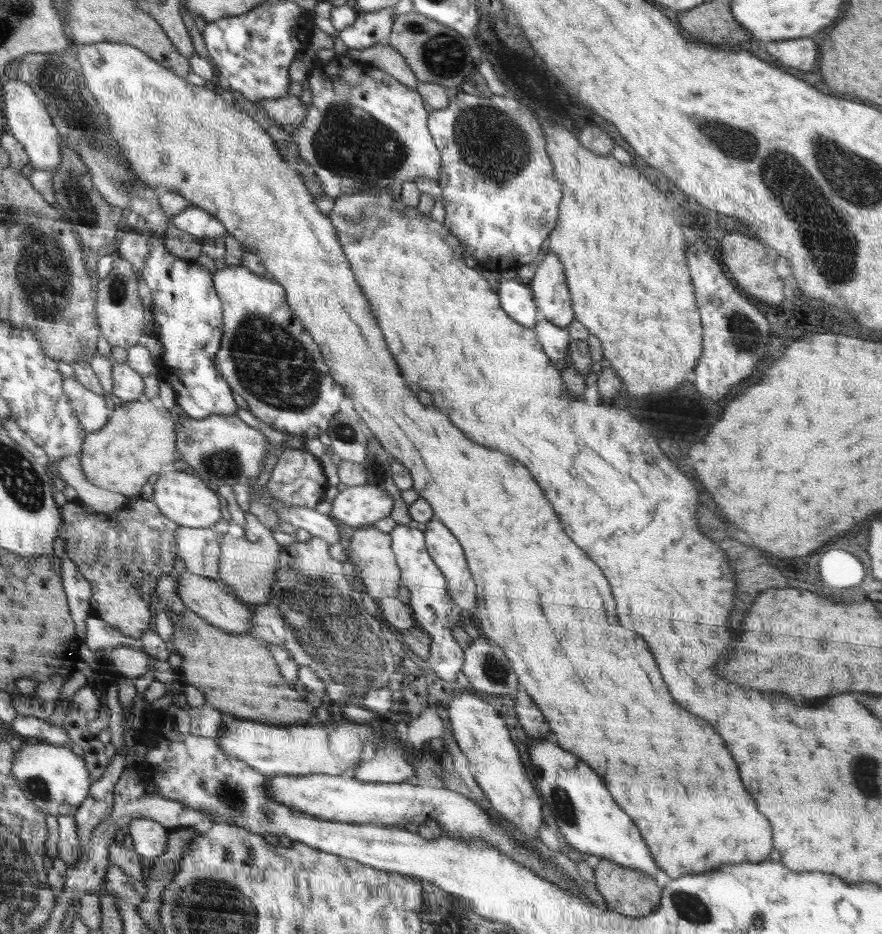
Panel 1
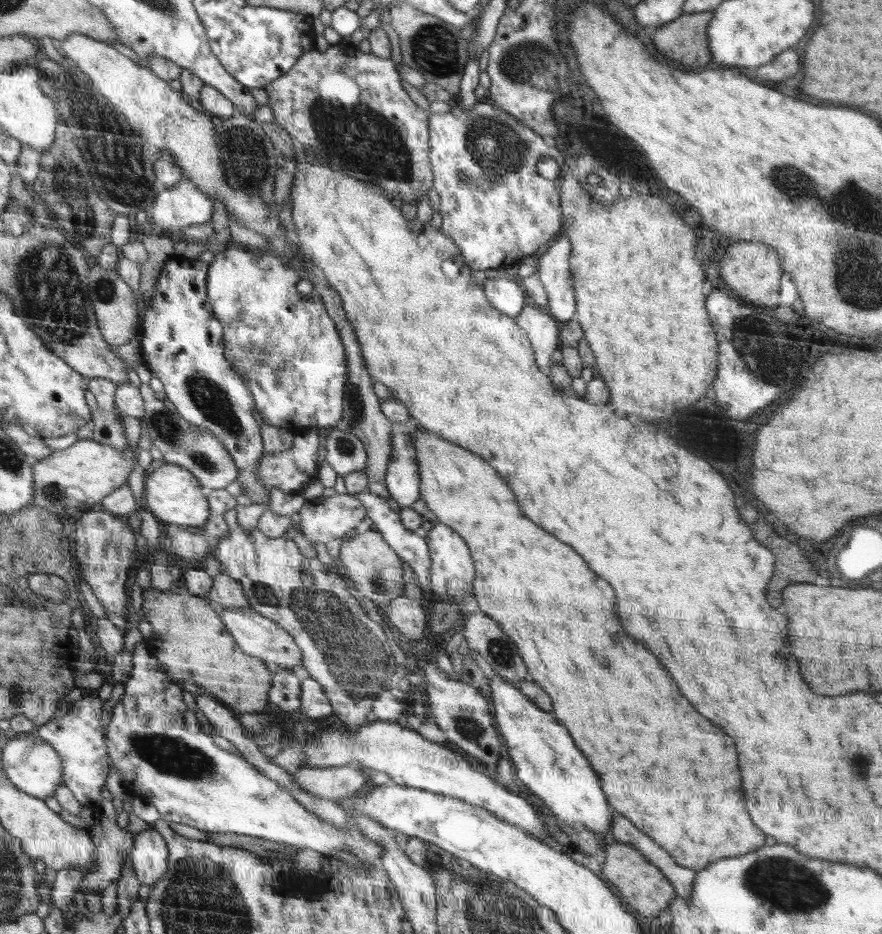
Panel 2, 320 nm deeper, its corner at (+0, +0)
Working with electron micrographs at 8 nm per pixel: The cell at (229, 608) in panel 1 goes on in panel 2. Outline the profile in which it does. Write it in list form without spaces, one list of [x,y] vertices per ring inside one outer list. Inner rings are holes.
[[[219,606],[219,615],[225,624],[226,630],[237,642],[238,648],[246,652],[248,656],[256,656],[260,660],[266,660],[275,667],[293,670],[295,666],[302,665],[302,652],[297,642],[293,640],[281,625],[277,625],[269,617],[262,616],[252,608],[223,608]]]

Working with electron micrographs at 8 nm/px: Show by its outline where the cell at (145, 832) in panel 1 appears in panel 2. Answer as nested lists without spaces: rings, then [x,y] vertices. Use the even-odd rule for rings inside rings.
[[[150,825],[150,829],[135,834],[134,842],[127,857],[131,859],[137,879],[143,885],[151,887],[158,883],[167,871],[166,858],[169,858],[169,848],[166,848],[165,837]]]

